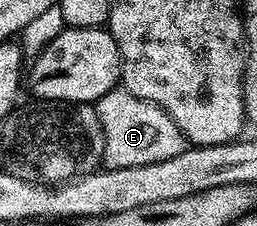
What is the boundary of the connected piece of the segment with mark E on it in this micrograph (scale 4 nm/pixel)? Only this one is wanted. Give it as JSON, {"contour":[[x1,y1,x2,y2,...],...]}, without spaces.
{"contour":[[115,90,104,94,96,101,96,107,106,139,102,155,105,167,127,168,164,162,164,158,172,158,187,147,186,137,160,105,136,98,131,92]]}

